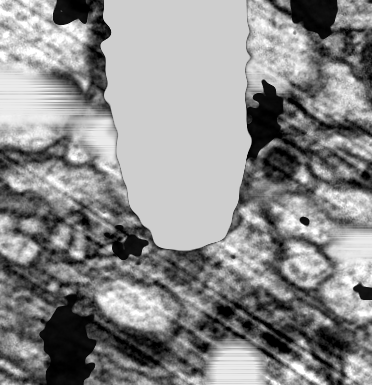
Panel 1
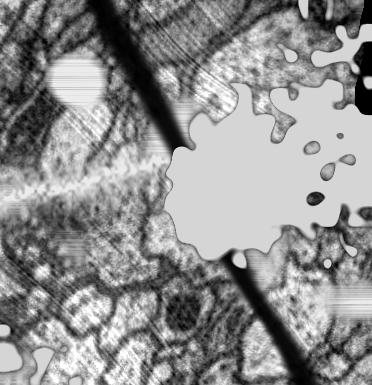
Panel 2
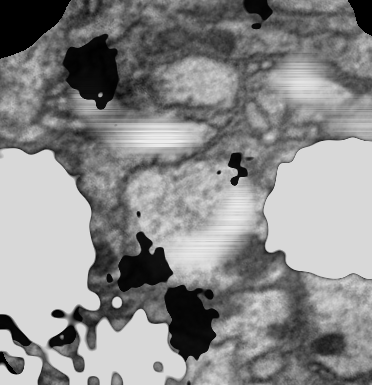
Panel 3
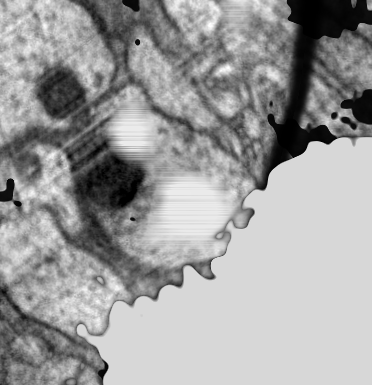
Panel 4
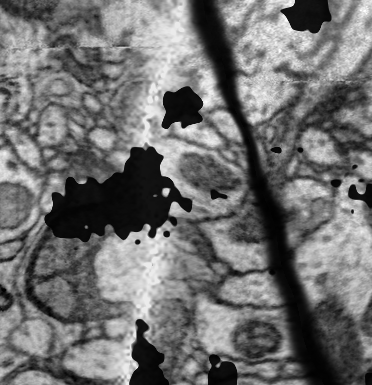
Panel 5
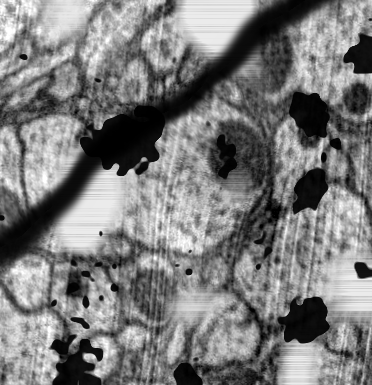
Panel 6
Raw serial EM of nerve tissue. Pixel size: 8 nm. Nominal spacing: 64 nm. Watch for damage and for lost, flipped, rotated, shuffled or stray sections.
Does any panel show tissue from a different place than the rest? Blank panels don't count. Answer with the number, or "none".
5

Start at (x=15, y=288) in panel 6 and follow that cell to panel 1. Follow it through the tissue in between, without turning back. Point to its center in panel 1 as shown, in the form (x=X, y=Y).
(x=303, y=263)

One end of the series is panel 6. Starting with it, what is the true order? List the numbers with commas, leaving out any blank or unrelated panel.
6, 4, 1, 2, 3

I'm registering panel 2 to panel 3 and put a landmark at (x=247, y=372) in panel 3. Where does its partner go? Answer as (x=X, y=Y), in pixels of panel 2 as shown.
(x=320, y=273)

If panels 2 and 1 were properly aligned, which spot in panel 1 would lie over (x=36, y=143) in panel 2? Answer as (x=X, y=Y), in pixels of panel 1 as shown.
(x=144, y=335)

